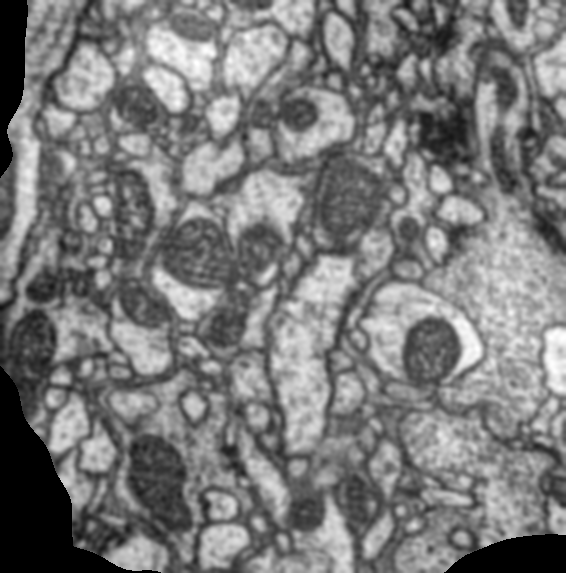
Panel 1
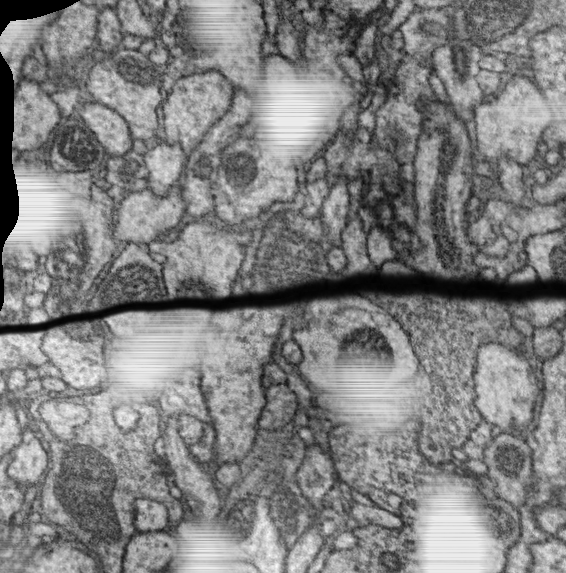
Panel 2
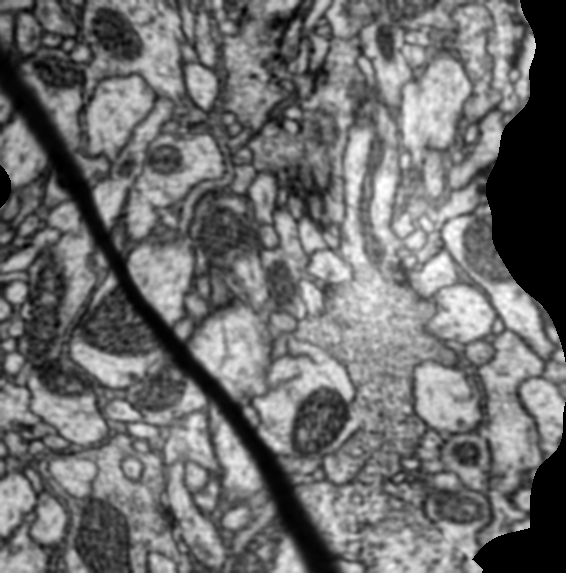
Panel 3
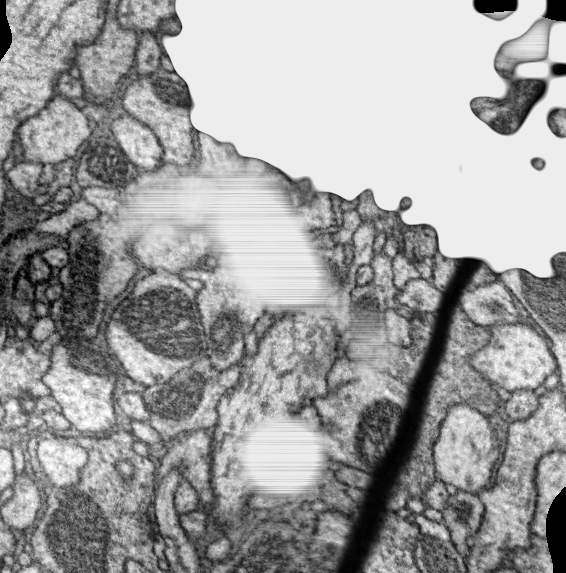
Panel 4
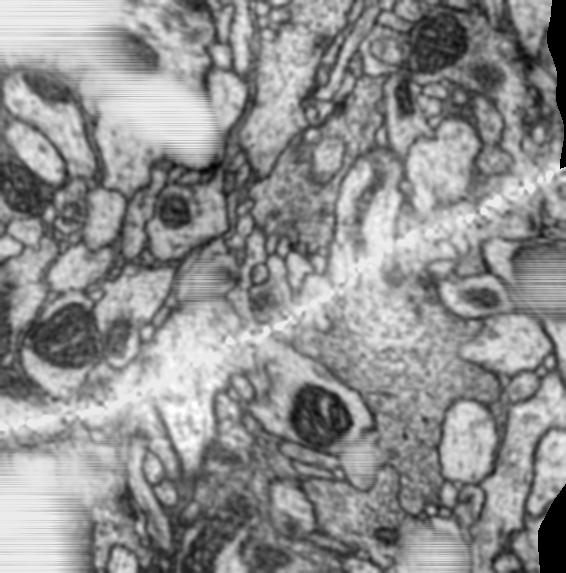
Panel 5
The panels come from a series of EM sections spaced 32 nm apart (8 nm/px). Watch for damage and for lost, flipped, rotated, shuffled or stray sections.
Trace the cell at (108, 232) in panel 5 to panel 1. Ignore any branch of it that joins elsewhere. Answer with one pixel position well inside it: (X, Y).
(224, 113)

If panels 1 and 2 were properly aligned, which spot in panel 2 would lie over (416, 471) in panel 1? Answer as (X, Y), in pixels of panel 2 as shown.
(346, 487)

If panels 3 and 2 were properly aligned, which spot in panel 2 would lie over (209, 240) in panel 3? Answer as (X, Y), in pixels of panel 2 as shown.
(277, 268)

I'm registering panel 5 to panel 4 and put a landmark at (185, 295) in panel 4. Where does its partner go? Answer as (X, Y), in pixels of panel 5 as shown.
(84, 308)

